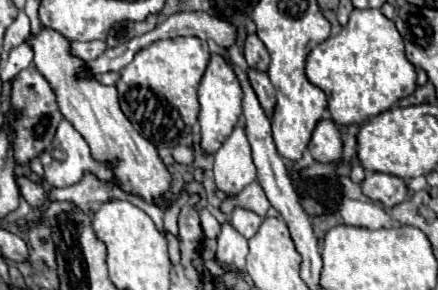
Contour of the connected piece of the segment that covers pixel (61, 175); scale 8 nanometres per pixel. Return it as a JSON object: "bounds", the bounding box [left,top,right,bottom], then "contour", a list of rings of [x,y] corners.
{"bounds":[40,120,112,188],"contour":[[[68,120],[60,122],[52,144],[40,154],[40,160],[44,166],[44,180],[54,188],[80,182],[86,170],[102,180],[112,180],[110,168],[92,158],[86,140]]]}

